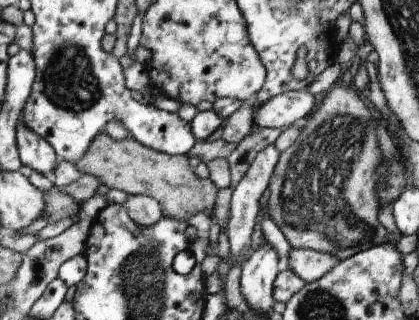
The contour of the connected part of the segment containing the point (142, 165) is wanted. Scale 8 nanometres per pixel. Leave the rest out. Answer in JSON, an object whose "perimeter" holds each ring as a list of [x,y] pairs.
{"perimeter":[[[106,131],[100,132],[89,145],[87,153],[82,159],[68,164],[68,170],[74,169],[79,175],[94,175],[102,180],[102,183],[109,188],[121,189],[127,194],[145,194],[156,197],[161,204],[165,216],[169,216],[178,220],[186,220],[187,218],[197,217],[201,212],[207,212],[212,219],[214,217],[213,207],[217,203],[217,193],[219,193],[218,185],[210,178],[201,179],[195,175],[195,171],[189,165],[189,158],[186,155],[174,156],[165,152],[154,150],[150,146],[143,145],[143,142],[137,141],[133,136],[129,135],[125,139],[115,139]]]}

